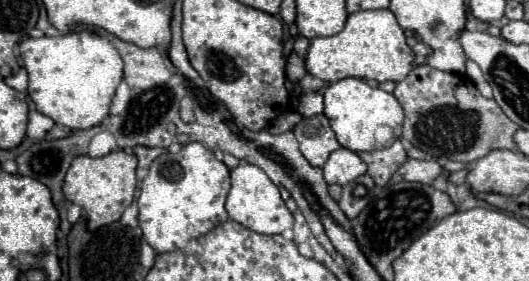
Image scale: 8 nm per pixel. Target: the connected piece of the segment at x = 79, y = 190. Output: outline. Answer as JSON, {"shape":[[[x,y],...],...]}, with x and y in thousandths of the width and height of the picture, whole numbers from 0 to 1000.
{"shape":[[[216,534],[193,562],[144,555],[121,641],[121,698],[136,726],[159,740],[166,769],[166,819],[181,819],[197,797],[227,783],[231,754],[250,726],[257,676],[257,555],[238,548],[234,534]]]}

